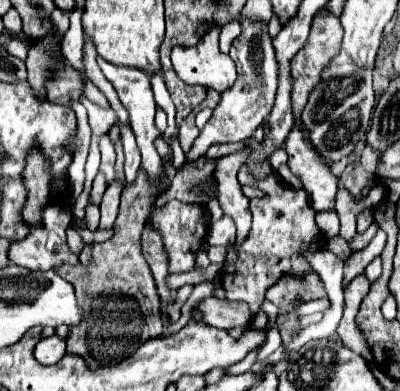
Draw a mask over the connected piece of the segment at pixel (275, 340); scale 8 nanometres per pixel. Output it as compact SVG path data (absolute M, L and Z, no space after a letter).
M275 322L274 326L268 332L267 341L259 350L256 360L264 361L281 344L282 340L279 333L279 326L277 325L277 322Z

